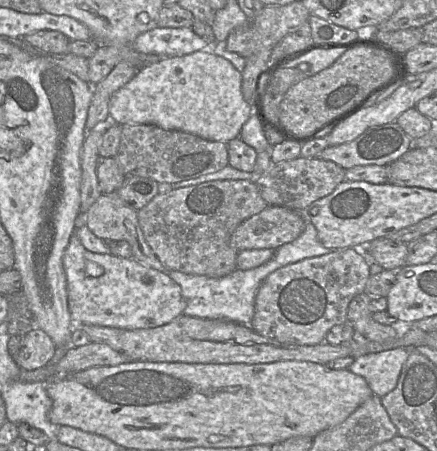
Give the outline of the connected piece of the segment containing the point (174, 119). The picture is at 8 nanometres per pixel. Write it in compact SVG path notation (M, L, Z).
M210 49L193 52L184 56L165 57L151 60L142 66L135 75L109 101L111 123L149 124L165 130L177 130L194 134L210 141L227 143L239 137L244 123L254 113L252 106L242 94L241 73L227 59L215 55Z

